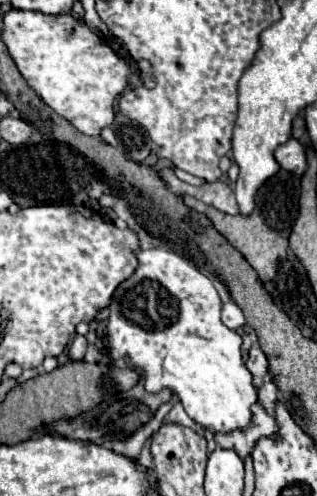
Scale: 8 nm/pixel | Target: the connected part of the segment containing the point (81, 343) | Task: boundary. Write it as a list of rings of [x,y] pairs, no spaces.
[[[75,336],[73,344],[69,346],[69,360],[83,360],[83,356],[85,356],[85,348],[87,348],[87,340],[85,340],[85,336]]]

